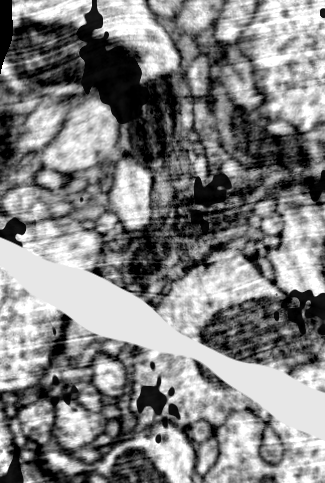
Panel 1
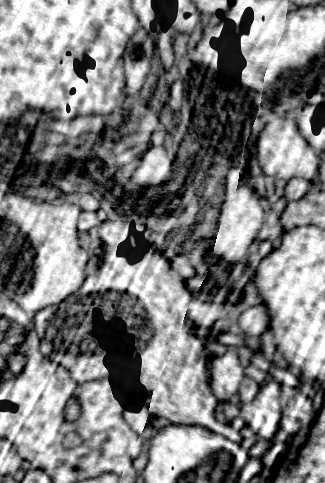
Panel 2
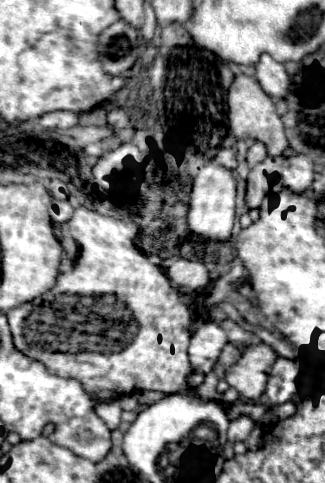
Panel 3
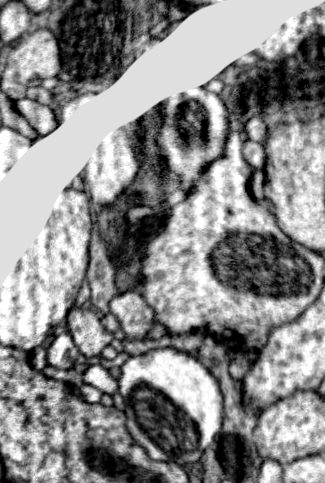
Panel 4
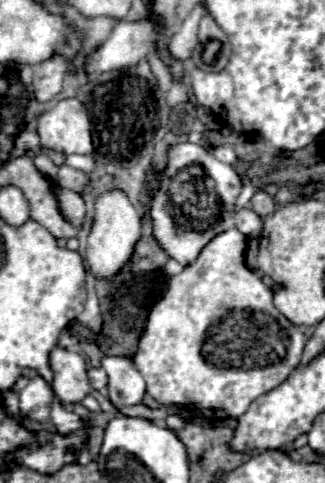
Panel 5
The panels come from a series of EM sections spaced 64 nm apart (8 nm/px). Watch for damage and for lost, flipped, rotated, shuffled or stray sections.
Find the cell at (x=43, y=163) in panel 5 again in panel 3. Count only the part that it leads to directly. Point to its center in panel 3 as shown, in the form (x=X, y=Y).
(x=250, y=111)

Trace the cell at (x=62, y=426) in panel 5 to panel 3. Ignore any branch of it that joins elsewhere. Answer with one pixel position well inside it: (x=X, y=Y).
(x=238, y=429)

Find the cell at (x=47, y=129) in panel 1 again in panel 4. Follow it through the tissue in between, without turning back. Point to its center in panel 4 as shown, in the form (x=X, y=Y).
(x=14, y=21)

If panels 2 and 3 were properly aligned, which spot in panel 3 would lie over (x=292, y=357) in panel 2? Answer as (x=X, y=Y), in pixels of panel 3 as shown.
(x=283, y=324)

